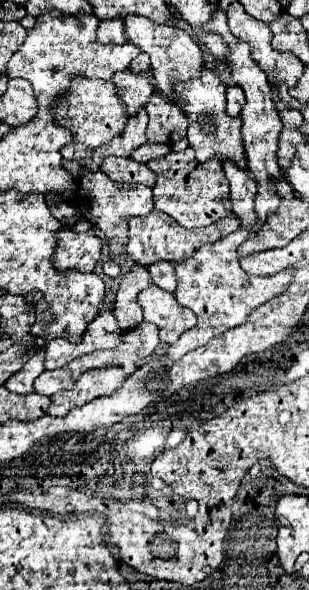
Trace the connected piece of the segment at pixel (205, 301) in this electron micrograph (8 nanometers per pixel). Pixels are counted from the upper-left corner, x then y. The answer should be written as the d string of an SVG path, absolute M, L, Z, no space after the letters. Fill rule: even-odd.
M238 228L230 236L220 238L218 242L204 244L192 258L186 258L176 264L176 282L178 288L174 296L178 298L178 304L184 308L190 308L198 316L198 324L184 332L166 352L170 360L178 360L184 354L208 344L212 338L222 336L226 330L242 324L246 316L258 308L260 304L272 300L286 288L286 284L292 281L292 270L282 270L271 277L248 276L240 268L240 256L238 246L250 236L250 228Z

